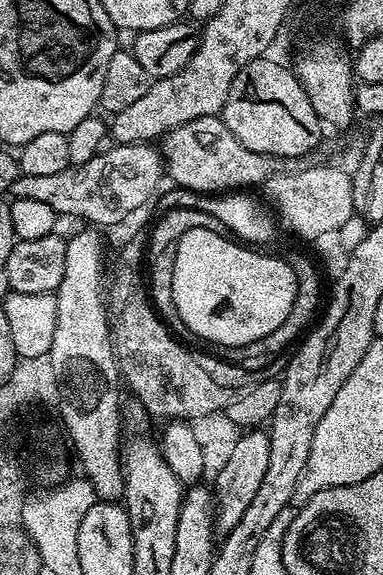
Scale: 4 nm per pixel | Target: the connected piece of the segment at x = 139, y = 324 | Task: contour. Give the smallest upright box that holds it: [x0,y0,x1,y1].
[109,263,236,421]

